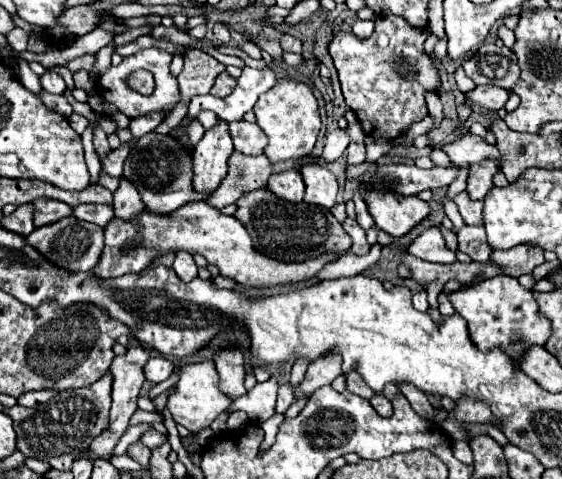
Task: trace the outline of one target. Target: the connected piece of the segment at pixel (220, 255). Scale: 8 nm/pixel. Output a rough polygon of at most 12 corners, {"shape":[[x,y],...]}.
{"shape":[[208,202],[114,218],[96,276],[168,252],[204,256],[246,286],[312,278],[334,256],[282,264]]}

